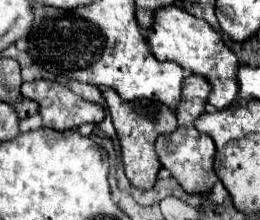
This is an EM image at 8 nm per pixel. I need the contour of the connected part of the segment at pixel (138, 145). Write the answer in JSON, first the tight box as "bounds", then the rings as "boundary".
{"bounds":[103,89,177,189],"boundary":[[[103,89],[105,103],[109,107],[113,125],[117,129],[117,137],[121,141],[121,151],[123,151],[123,165],[125,165],[125,175],[131,181],[133,187],[139,189],[151,189],[157,181],[157,173],[161,169],[161,161],[155,153],[155,141],[159,135],[173,133],[177,129],[177,117],[175,111],[169,109],[163,103],[149,101],[149,99],[137,99],[137,101],[123,101],[115,91]]]}

